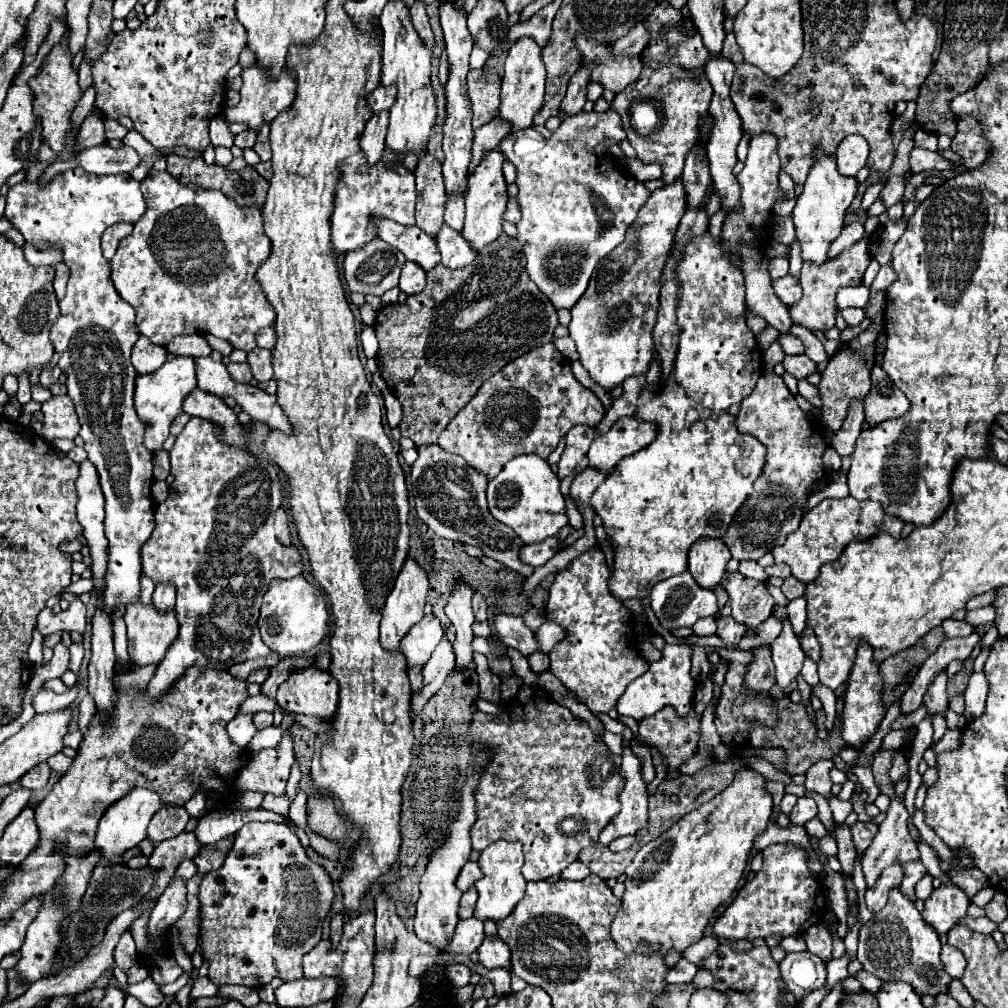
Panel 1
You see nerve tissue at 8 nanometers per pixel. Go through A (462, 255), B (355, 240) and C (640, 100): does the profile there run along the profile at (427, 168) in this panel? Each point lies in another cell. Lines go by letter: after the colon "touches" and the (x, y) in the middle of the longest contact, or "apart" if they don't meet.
A: touches (439, 231)
B: touches (417, 197)
C: apart

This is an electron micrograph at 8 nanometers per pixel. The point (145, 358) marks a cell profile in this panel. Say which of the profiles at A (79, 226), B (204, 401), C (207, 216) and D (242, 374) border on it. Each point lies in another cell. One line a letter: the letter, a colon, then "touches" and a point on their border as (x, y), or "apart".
A: touches (130, 355)
B: apart
C: touches (151, 341)
D: apart

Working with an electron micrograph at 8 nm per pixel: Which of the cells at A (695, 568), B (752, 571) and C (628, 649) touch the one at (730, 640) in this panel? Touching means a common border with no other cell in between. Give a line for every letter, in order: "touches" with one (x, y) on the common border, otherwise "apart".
A: apart
B: apart
C: apart

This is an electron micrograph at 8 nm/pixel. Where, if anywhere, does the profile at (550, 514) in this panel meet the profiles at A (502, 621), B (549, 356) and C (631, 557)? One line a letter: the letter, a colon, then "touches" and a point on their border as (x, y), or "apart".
A: apart
B: touches (514, 458)
C: apart

